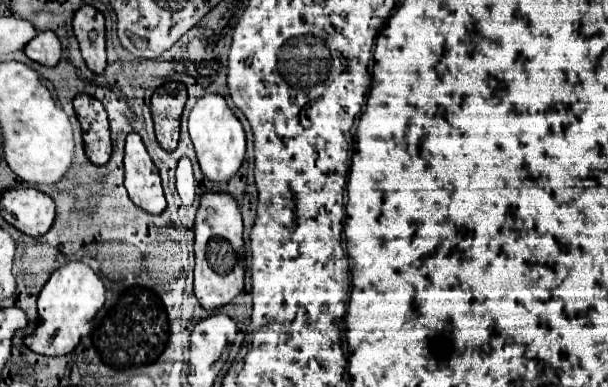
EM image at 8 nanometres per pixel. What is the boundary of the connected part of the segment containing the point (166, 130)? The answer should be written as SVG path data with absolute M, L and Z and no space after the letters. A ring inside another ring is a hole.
M167 82L155 90L151 98L151 114L155 122L155 134L167 152L177 148L179 118L187 100L187 90L179 82Z

